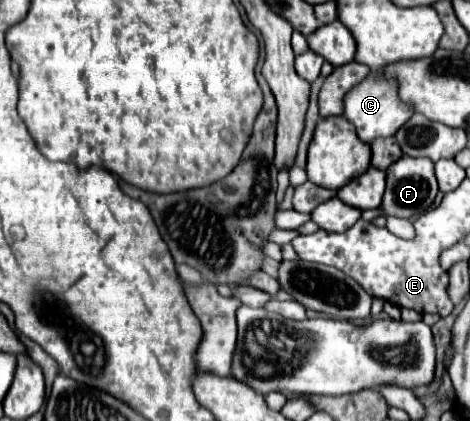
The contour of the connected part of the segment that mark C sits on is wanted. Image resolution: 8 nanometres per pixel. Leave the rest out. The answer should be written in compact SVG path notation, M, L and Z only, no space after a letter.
M374 74L366 78L364 84L358 84L344 96L344 118L356 128L356 134L362 142L370 144L374 138L388 138L394 136L396 130L410 120L414 112L398 100L398 94L394 92L394 84L386 84L386 80L374 80Z

